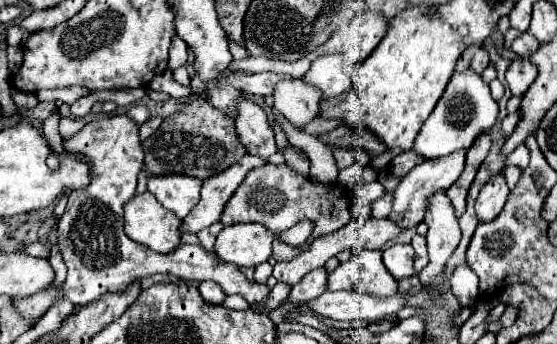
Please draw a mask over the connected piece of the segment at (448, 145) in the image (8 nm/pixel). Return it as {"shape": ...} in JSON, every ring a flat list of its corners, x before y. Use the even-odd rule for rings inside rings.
{"shape":[[455,72,447,84,445,94,437,102,431,116,425,120,419,136,413,142,413,150,417,150,423,158,439,158,447,156,459,148,469,148,473,140,481,132,489,132,499,114,497,102,489,94,489,86,475,72]]}

